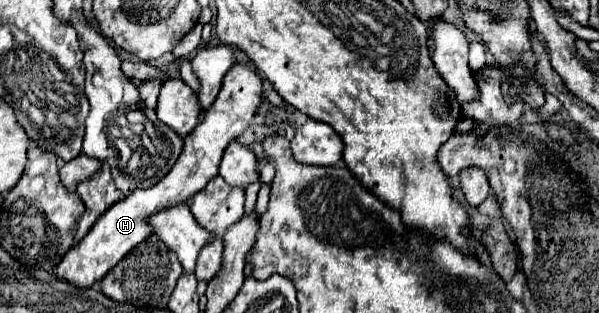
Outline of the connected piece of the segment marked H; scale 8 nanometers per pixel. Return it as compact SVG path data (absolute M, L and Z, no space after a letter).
M235 64L225 76L217 100L211 104L211 108L205 110L203 120L197 124L197 128L193 128L193 132L187 134L183 142L183 154L179 154L179 162L175 162L171 174L167 174L167 178L163 178L159 186L151 186L147 190L135 190L125 200L113 204L95 222L91 232L63 256L63 262L59 262L57 266L59 276L63 276L63 280L69 280L79 288L89 288L99 284L103 276L131 248L135 248L139 242L151 236L151 226L147 226L147 214L155 214L159 210L177 206L179 202L189 202L193 194L203 190L203 186L207 186L207 182L217 176L225 148L229 146L229 142L237 140L251 124L255 110L263 100L261 94L263 94L261 78L255 72L251 72L247 66Z

